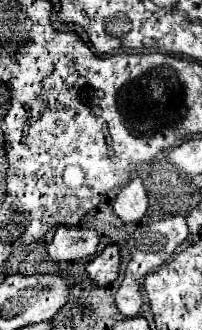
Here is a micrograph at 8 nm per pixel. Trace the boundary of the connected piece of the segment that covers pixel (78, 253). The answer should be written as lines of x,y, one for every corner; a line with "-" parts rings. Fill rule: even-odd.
58,227
54,239
48,247
48,255
54,261
78,261
96,255
98,251
98,233
92,229
76,227

